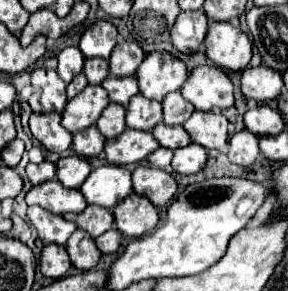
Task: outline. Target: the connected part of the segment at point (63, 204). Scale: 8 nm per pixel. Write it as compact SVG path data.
M49 180L49 182L43 182L41 186L33 186L27 192L25 200L29 206L37 204L53 214L83 212L87 206L85 198L81 198L79 190L69 190L69 188L61 186L59 180Z

